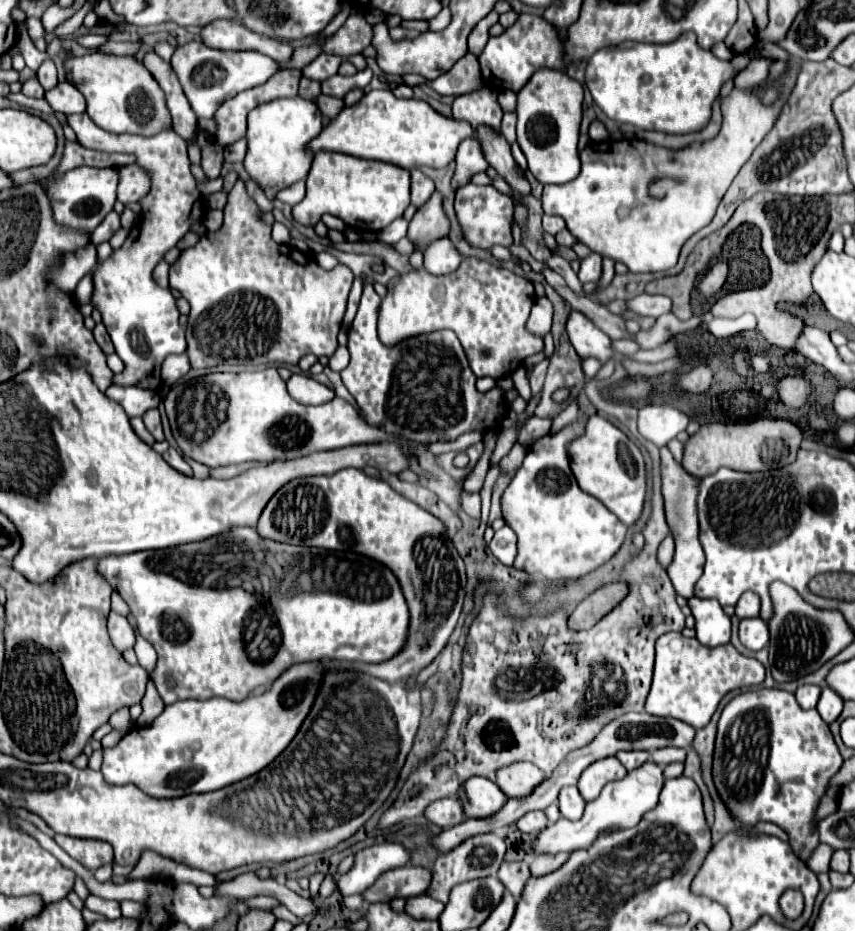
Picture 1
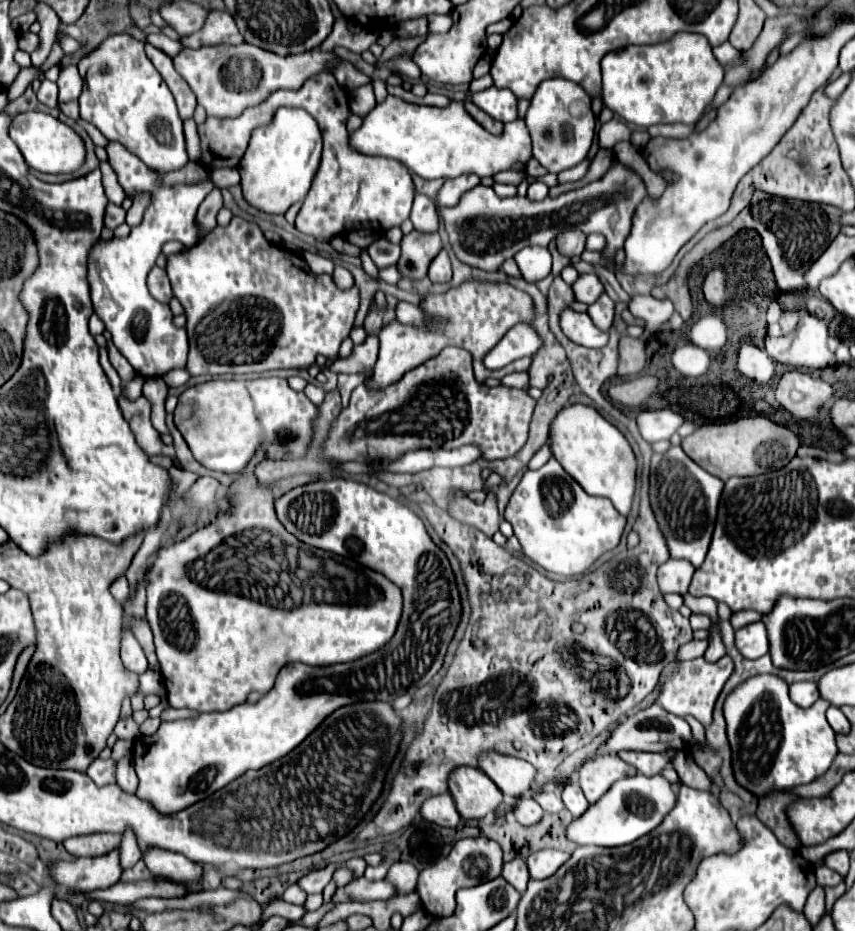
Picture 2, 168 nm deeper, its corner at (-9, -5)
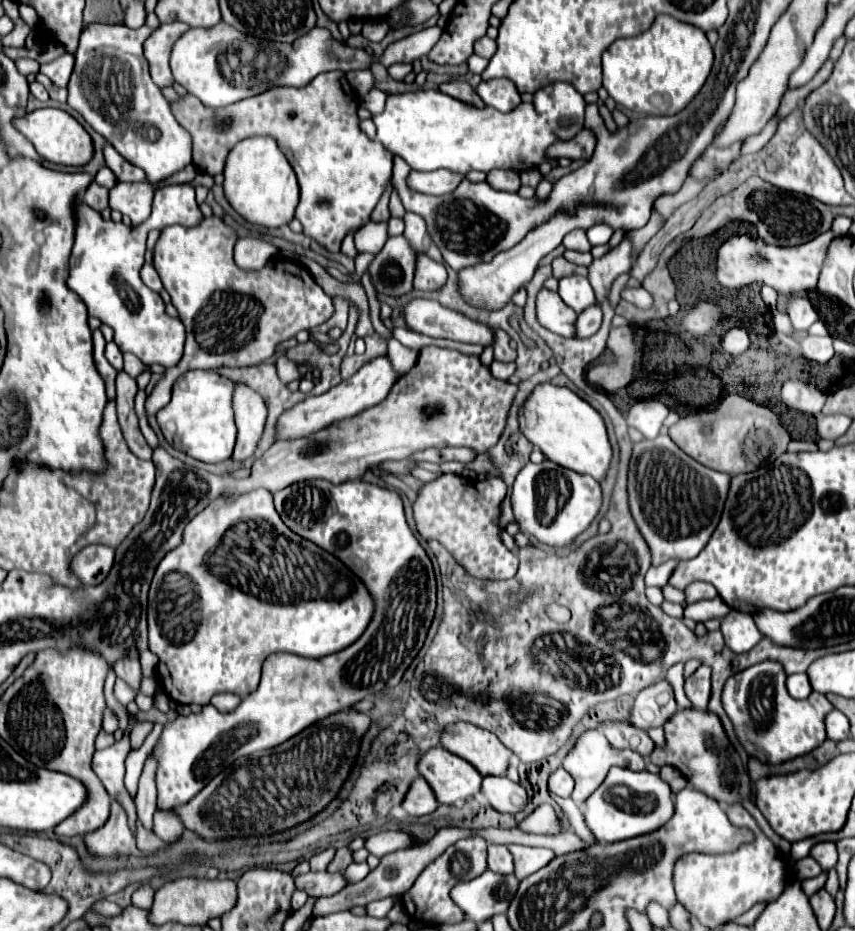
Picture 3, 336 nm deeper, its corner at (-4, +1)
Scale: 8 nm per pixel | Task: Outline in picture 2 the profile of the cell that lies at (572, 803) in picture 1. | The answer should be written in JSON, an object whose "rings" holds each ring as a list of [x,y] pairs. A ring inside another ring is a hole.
{"rings":[[[570,783],[568,787],[564,787],[564,791],[562,791],[562,801],[564,801],[566,809],[568,809],[574,817],[580,817],[580,815],[588,809],[588,801],[586,801],[582,789],[578,787],[578,783]]]}

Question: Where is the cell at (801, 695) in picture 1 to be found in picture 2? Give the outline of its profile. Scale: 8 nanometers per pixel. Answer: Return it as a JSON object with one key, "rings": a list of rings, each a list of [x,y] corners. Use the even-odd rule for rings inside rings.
{"rings":[[[800,681],[800,683],[790,685],[790,699],[798,707],[810,707],[818,697],[820,697],[818,685],[812,681]]]}

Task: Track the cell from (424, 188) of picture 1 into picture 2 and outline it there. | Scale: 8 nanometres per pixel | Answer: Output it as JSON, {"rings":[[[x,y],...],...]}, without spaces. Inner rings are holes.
{"rings":[[[418,193],[412,205],[410,221],[416,231],[420,233],[436,233],[438,231],[438,215],[436,215],[436,203],[428,197]]]}

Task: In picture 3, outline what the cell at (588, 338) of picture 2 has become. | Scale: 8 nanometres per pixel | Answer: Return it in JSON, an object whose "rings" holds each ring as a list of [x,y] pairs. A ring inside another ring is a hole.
{"rings":[[[541,289],[537,295],[537,319],[539,323],[561,335],[561,337],[575,337],[577,335],[577,313],[563,303],[559,293],[549,289]]]}

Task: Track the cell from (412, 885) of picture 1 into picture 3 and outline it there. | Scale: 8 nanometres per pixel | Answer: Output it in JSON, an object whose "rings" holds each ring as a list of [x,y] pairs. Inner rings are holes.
{"rings":[[[309,871],[295,879],[295,887],[303,889],[309,897],[331,897],[339,893],[347,885],[343,873],[327,873],[327,871]]]}

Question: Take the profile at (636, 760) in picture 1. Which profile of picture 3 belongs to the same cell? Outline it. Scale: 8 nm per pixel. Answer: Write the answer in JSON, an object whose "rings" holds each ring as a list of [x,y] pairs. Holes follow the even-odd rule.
{"rings":[[[619,721],[619,723],[605,723],[603,725],[603,735],[609,739],[609,743],[615,749],[637,751],[645,759],[647,765],[651,763],[649,755],[655,749],[655,743],[651,741],[651,737],[645,731],[635,729],[629,723],[625,723],[625,721]]]}

